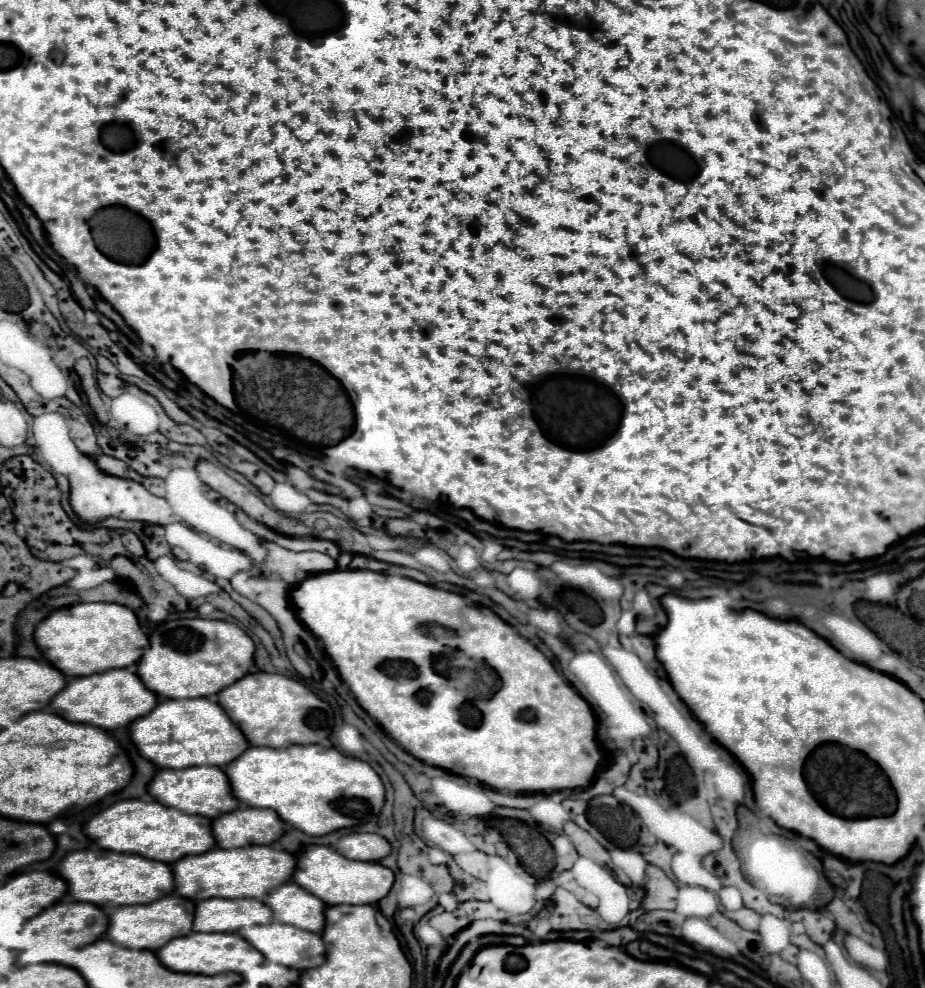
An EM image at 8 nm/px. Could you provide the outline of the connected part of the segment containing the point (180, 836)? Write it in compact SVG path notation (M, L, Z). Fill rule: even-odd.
M120 800L88 820L88 824L84 826L84 834L104 850L140 854L144 858L166 864L172 864L188 854L204 854L216 846L208 818L182 814L154 800Z

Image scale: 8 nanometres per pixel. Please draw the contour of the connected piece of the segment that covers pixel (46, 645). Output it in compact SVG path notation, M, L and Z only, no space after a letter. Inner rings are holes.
M80 602L52 610L36 626L34 642L42 656L64 676L88 676L110 668L130 668L148 648L148 638L142 632L136 614L126 606L104 602Z

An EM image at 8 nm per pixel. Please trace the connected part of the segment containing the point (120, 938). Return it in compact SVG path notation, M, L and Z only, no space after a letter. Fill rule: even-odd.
M170 894L170 896L164 896L164 898L144 904L144 906L118 906L108 916L106 936L108 936L108 940L112 940L124 948L156 952L156 950L160 950L160 946L164 946L172 938L190 934L192 920L194 920L194 904L182 896Z

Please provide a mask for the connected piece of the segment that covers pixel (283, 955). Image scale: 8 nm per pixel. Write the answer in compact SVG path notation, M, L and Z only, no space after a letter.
M274 914L270 918L270 924L250 924L250 928L240 928L236 932L229 933L238 933L248 944L252 944L256 950L260 950L260 954L266 960L288 966L288 968L308 970L312 966L320 966L326 958L326 950L324 950L324 942L322 942L320 934L306 932L306 930L300 930L290 924L280 924L274 920Z

